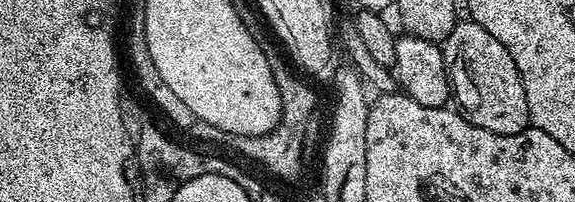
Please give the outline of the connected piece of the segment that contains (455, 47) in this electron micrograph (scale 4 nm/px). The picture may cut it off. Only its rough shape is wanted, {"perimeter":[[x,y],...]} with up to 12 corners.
{"perimeter":[[470,18],[442,42],[459,111],[494,134],[529,127],[510,50]]}

